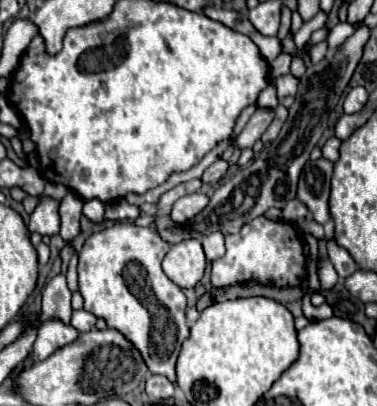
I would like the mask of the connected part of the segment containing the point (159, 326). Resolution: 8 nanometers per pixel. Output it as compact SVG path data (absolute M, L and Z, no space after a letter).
M119 221L93 233L79 251L79 293L85 299L85 311L95 317L103 317L109 327L119 329L141 353L151 373L165 375L175 383L175 361L181 343L189 337L189 325L185 319L185 295L161 269L161 261L171 245L161 239L155 227L137 227L131 221Z

